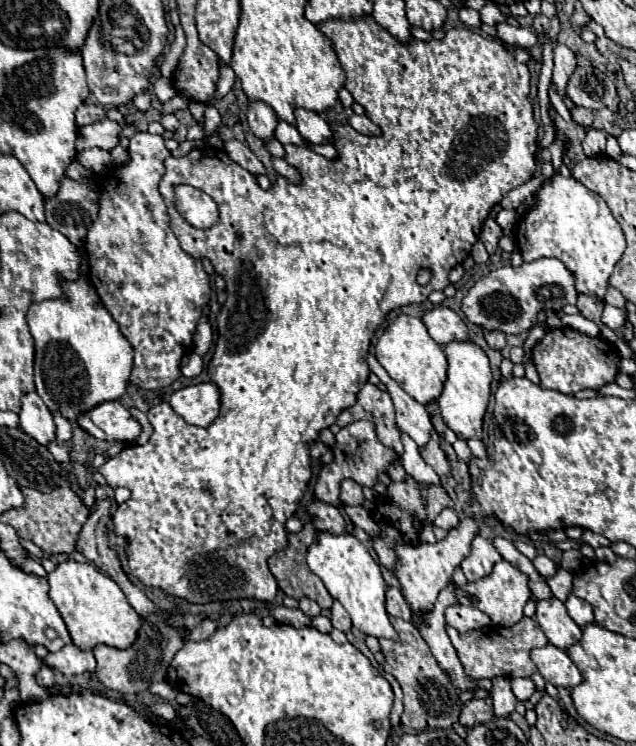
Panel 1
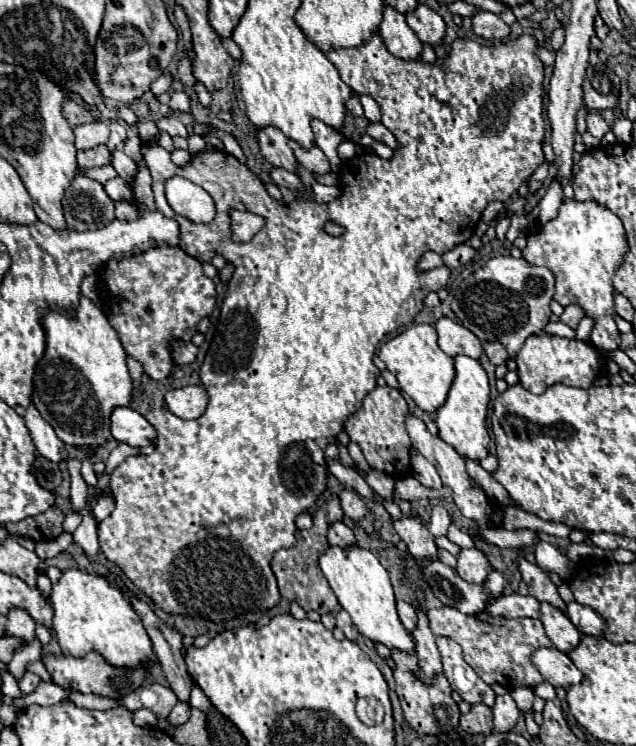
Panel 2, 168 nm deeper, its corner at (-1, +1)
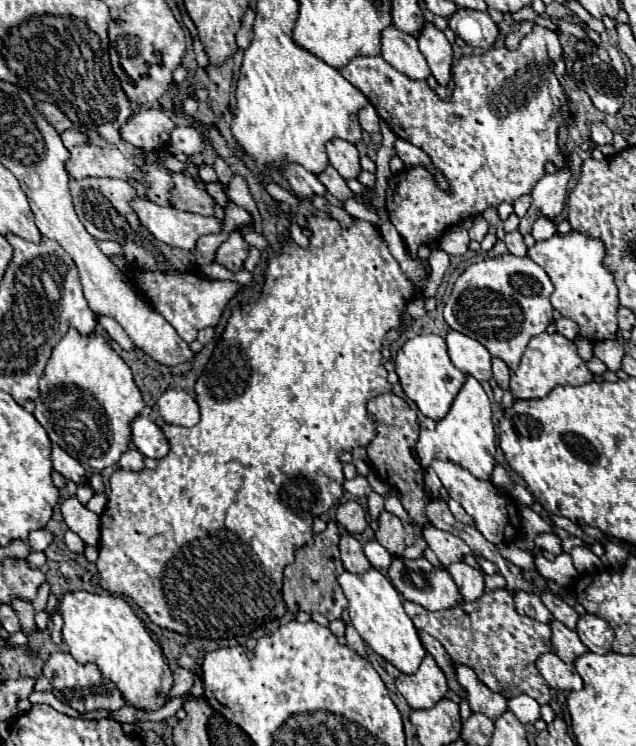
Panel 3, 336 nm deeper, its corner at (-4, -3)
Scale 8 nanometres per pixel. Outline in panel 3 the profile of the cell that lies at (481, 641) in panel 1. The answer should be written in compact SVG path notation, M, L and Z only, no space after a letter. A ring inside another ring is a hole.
M506 589L484 593L472 603L460 603L434 613L410 601L404 601L404 609L416 629L422 629L438 639L452 661L470 667L490 691L496 691L506 699L530 695L540 705L550 703L550 687L534 665L538 655L552 651L550 625L516 613L514 597Z

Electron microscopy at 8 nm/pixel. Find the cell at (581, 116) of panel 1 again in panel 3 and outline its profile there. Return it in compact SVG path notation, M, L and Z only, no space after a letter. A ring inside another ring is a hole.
M592 123L592 141L596 145L612 145L612 131L604 123Z

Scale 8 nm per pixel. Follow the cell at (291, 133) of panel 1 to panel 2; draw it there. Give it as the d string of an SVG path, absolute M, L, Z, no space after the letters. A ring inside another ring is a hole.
M289 139L289 147L293 149L297 161L299 161L305 169L309 169L311 173L323 175L323 173L329 173L329 171L331 171L329 159L325 157L325 153L323 153L317 145L313 145L311 149L305 149L305 147L301 147L297 141L291 141L291 139Z

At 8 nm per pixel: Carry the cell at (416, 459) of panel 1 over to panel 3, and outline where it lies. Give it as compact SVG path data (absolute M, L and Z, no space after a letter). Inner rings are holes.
M448 501L448 507L450 507L452 515L454 515L454 517L456 517L460 523L466 523L466 525L474 525L472 517L470 517L470 515L466 515L466 511L462 509L462 505L460 505L460 503L456 503L456 501Z

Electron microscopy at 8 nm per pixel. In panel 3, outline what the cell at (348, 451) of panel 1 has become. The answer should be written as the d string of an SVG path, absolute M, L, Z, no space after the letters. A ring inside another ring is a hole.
M328 523L326 531L318 533L314 537L312 545L306 545L296 551L296 561L284 569L284 587L282 587L282 595L284 595L286 607L290 611L294 611L294 613L318 611L328 621L340 619L342 611L348 607L348 599L346 599L342 587L338 585L338 575L344 573L344 567L340 561L340 551L338 551L338 541L340 541L338 525Z

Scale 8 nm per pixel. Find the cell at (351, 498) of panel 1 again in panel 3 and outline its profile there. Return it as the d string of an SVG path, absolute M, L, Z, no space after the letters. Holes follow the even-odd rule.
M348 501L348 503L340 505L340 507L336 509L336 521L338 521L350 535L362 533L364 527L368 525L366 513L364 513L364 509L362 509L356 501Z

